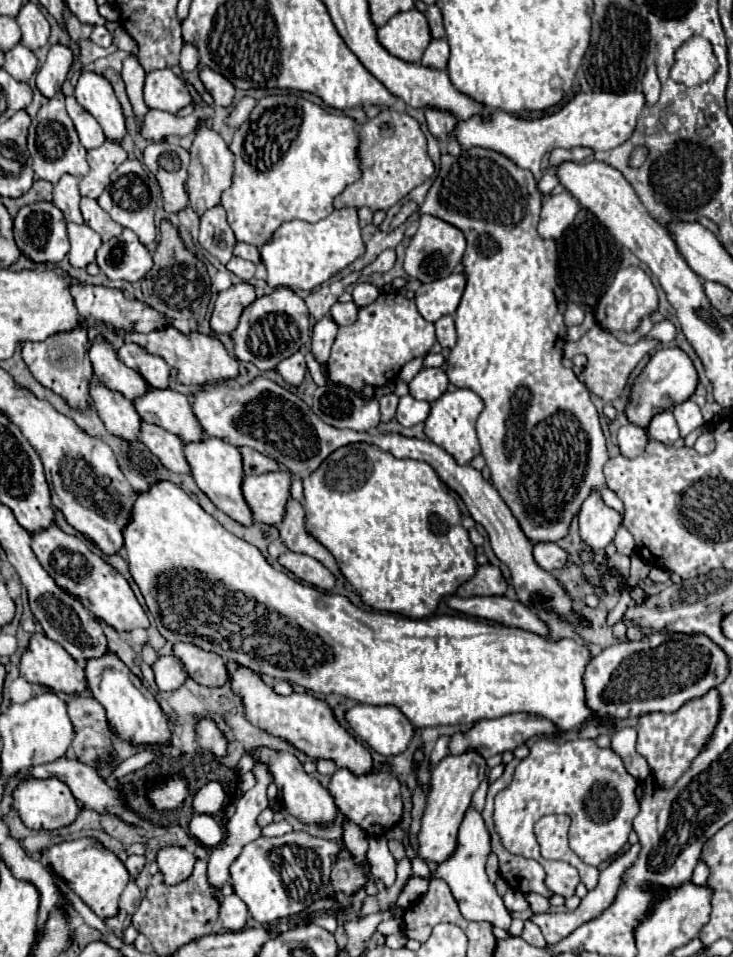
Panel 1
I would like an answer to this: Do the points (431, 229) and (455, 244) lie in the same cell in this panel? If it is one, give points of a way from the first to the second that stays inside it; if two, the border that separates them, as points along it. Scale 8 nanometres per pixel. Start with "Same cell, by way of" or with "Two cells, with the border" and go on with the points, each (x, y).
Same cell, by way of (444, 242)

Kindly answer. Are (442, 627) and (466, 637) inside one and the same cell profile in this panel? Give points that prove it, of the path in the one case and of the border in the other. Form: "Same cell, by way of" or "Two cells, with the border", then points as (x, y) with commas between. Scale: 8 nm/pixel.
Same cell, by way of (456, 631)

